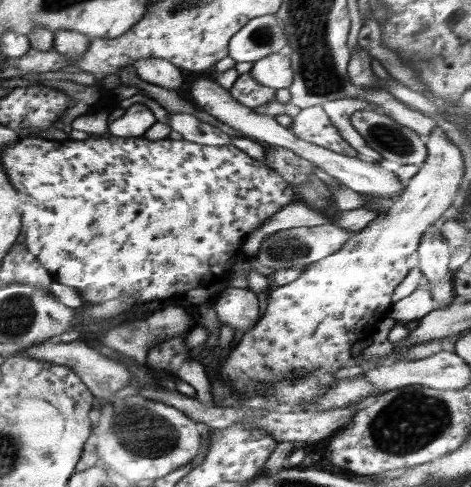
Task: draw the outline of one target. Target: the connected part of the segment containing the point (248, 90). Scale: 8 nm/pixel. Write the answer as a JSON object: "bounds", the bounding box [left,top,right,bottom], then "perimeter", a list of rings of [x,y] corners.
{"bounds":[229,72,276,108],"perimeter":[[[250,72],[239,75],[229,92],[234,99],[249,108],[276,101],[276,90],[258,83]]]}

